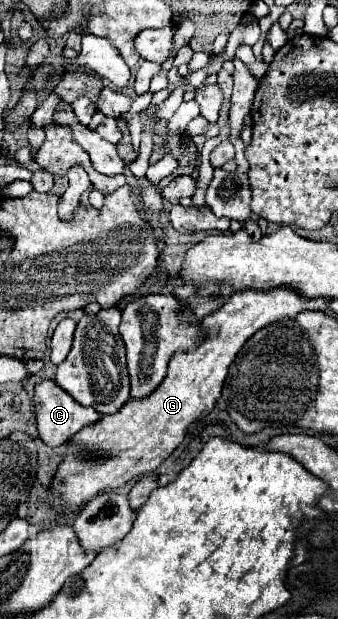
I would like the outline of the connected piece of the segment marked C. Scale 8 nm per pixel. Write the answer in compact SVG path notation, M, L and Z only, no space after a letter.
M41 379L35 385L35 419L37 419L37 431L39 437L49 445L49 447L59 447L65 441L69 441L79 429L83 429L85 425L91 425L95 421L101 419L99 413L95 413L91 407L83 407L81 403L77 403L71 395L67 395L67 391L59 389L59 385L51 379Z

